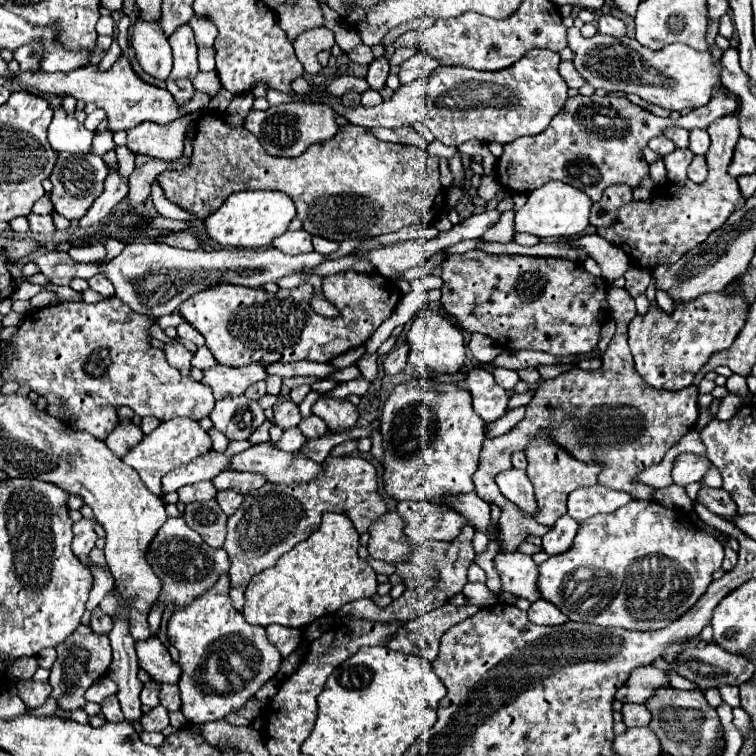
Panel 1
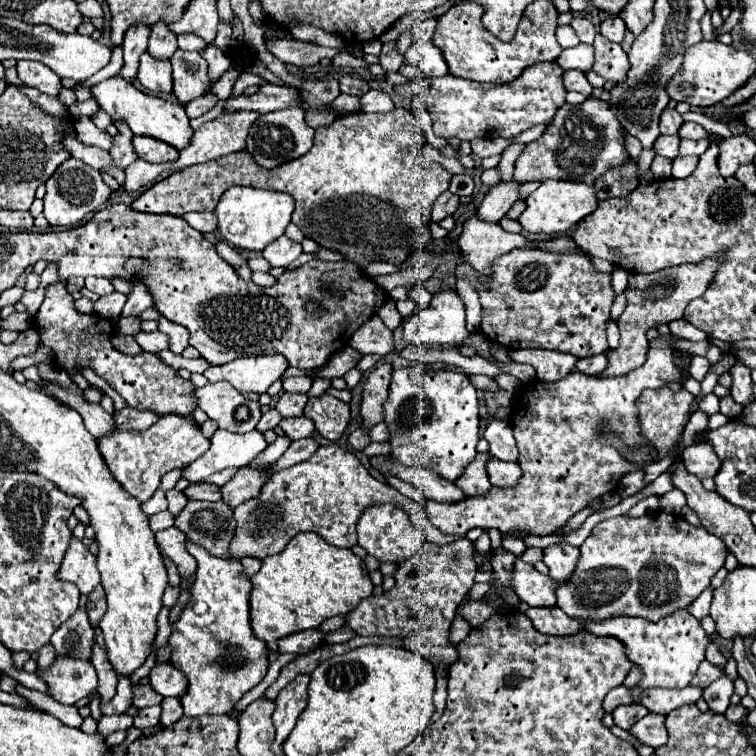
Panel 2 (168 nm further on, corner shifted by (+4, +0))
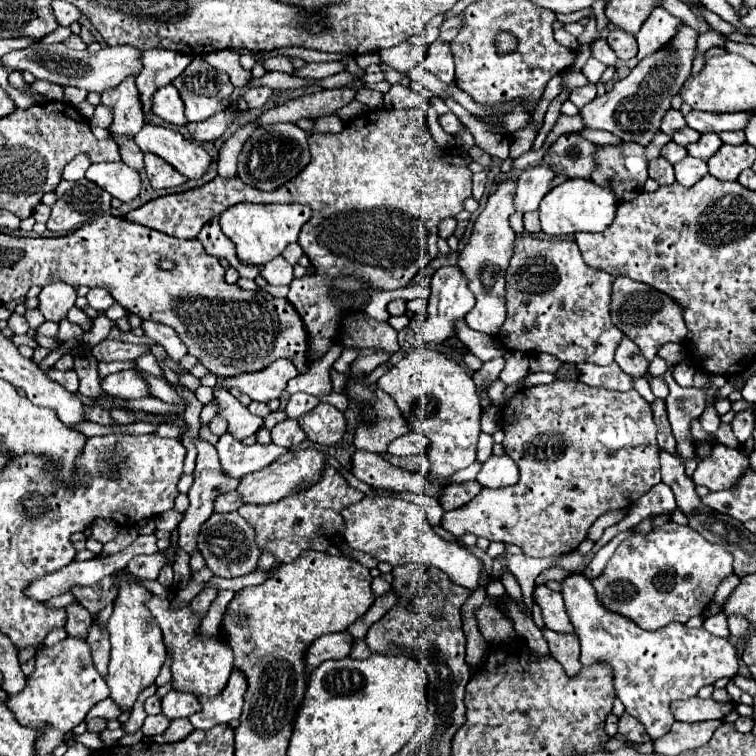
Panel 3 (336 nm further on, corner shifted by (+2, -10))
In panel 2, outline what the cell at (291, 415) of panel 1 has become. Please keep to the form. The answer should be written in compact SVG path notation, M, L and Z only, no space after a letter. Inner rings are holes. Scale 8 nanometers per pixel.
M284 392L278 402L276 402L276 408L278 412L284 416L284 418L292 418L292 416L300 416L304 406L306 406L306 400L308 396L306 394L294 394L294 392Z

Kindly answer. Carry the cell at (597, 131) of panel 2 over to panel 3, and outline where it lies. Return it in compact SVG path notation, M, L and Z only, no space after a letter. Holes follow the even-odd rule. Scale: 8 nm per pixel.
M578 132L562 134L544 152L540 164L550 166L556 176L590 180L590 172L594 172L594 148L598 146L580 136Z

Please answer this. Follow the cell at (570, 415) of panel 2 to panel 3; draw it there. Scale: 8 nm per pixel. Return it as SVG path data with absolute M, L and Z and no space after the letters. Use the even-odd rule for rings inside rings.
M556 380L550 384L538 384L532 388L524 388L518 396L514 396L506 406L502 406L502 430L504 430L504 448L506 454L510 458L516 458L516 462L520 464L520 480L510 486L510 488L500 488L500 490L488 490L482 488L482 492L470 500L466 506L456 508L456 510L448 510L444 512L442 518L442 528L446 528L448 532L452 532L456 538L464 536L464 534L474 534L474 536L484 536L488 540L498 540L504 544L516 544L524 550L526 556L532 558L548 558L548 556L560 556L560 554L568 554L574 552L578 548L578 544L586 538L588 528L592 526L592 522L602 516L604 512L610 510L624 510L628 506L632 506L642 494L646 494L652 486L656 486L660 482L660 468L658 468L658 442L656 442L656 424L652 420L652 410L648 406L648 402L632 388L628 392L616 392L616 390L606 390L606 388L592 388L586 384L578 384L578 382L570 382L570 380Z

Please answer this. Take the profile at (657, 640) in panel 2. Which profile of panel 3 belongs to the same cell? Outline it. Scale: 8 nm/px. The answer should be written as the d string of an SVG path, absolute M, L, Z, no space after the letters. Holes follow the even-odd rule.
M572 572L560 586L568 616L580 640L580 662L584 666L594 662L608 662L612 666L618 698L626 706L626 712L644 724L652 740L664 736L672 726L672 700L692 698L702 686L714 684L724 676L732 678L738 672L736 648L726 638L712 636L704 628L688 628L680 622L670 622L660 630L642 630L628 618L600 606L590 580L582 572Z

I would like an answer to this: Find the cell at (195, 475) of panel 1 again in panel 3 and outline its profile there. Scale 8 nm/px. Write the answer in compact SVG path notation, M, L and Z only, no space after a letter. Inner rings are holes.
M230 434L220 436L216 444L222 470L230 478L240 478L248 472L256 472L274 460L278 460L282 454L288 452L288 448L276 446L276 444L244 444L234 440Z

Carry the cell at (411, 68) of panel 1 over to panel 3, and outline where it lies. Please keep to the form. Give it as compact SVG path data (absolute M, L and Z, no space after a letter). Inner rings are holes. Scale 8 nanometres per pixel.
M436 40L434 44L430 44L424 58L424 66L432 74L436 74L442 82L446 84L454 82L454 62L452 62L452 52L450 52L448 42Z

